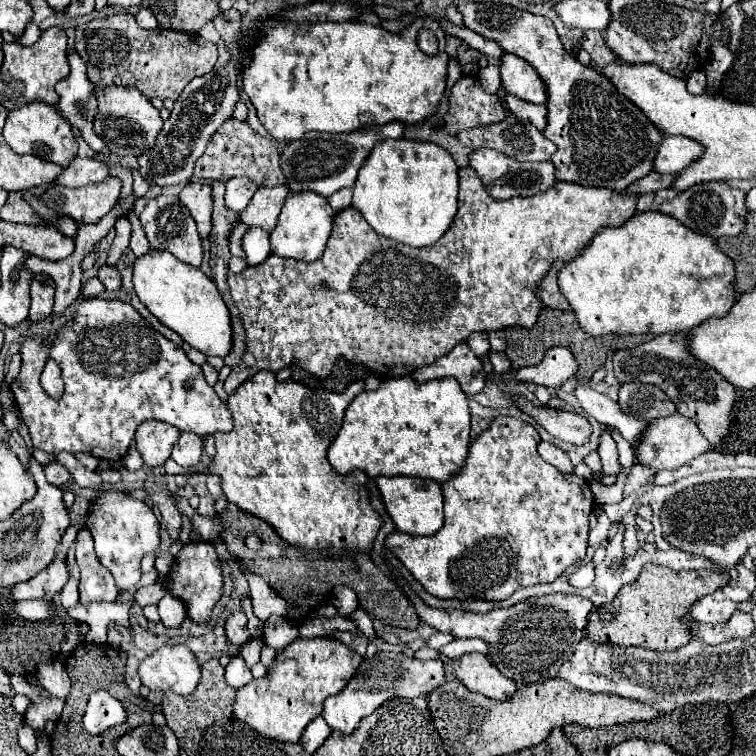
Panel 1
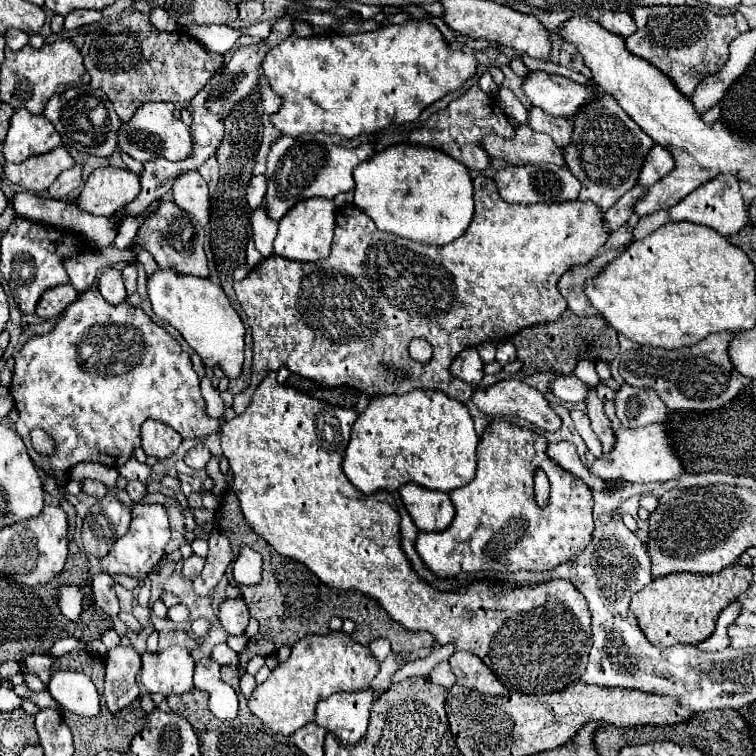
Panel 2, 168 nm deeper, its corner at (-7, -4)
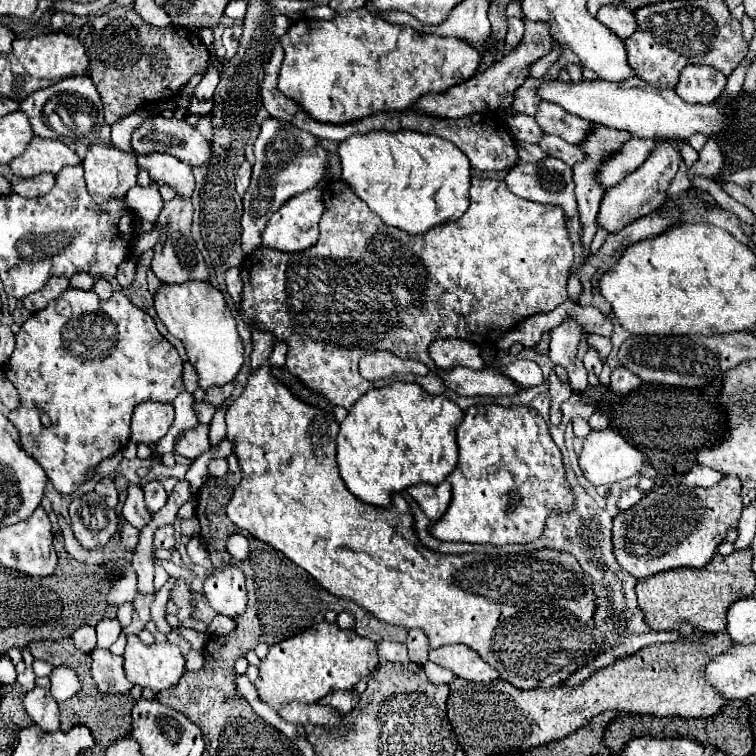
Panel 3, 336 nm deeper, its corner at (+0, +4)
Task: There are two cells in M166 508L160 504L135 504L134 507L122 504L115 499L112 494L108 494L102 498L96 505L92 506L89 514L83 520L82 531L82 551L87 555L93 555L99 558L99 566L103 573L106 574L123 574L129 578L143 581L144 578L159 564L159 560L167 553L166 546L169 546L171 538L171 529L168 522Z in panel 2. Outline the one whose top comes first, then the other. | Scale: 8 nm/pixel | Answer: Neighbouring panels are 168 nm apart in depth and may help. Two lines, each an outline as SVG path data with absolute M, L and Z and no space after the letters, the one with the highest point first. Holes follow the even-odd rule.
M107 493L83 520L82 551L96 557L107 555L112 543L127 532L132 509Z
M135 504L132 509L132 517L130 525L128 525L127 532L124 536L121 536L116 542L112 543L111 549L107 555L99 558L99 566L103 573L106 574L123 574L123 576L129 576L129 578L135 578L135 580L143 581L144 578L151 572L152 568L155 568L159 564L159 560L163 558L163 555L167 553L166 546L169 546L169 539L171 538L171 529L168 522L168 515L166 514L166 508L160 504Z

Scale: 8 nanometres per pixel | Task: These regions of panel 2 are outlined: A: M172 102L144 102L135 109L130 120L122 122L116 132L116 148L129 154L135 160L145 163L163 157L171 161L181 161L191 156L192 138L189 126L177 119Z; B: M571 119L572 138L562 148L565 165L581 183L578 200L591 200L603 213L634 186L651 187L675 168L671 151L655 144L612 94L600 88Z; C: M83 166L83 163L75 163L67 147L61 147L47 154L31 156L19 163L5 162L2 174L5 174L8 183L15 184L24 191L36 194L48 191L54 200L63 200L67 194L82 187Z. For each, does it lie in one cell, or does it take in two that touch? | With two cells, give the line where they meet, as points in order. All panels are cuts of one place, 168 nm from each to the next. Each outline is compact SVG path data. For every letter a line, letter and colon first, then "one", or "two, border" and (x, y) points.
A: one
B: two, border (654, 143), (642, 164), (638, 175), (638, 184)
C: two, border (76, 163), (64, 170), (52, 182), (48, 190)

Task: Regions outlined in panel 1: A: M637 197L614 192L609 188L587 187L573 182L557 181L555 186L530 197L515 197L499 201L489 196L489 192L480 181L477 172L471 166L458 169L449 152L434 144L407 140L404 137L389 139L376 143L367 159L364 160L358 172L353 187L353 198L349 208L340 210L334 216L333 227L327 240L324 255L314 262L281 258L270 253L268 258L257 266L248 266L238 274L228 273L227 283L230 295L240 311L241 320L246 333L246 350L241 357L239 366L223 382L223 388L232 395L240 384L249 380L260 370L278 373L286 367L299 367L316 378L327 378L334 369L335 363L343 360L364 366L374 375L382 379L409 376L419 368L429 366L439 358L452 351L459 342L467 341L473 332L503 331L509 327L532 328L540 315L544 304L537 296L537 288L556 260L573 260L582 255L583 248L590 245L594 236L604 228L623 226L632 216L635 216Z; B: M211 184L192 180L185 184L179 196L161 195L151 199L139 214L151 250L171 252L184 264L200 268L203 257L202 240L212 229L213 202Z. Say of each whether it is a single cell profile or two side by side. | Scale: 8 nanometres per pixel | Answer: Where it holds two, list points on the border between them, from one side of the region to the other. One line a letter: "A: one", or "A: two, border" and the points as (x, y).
A: two, border (459, 169), (457, 211), (447, 230), (430, 245), (414, 246), (382, 235), (350, 205)
B: two, border (178, 196), (177, 198), (185, 206), (195, 222), (197, 232), (202, 239)

